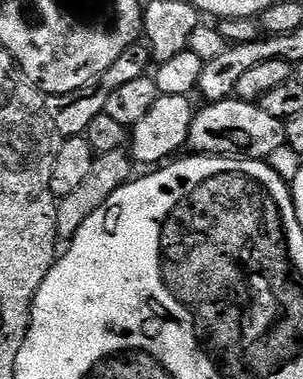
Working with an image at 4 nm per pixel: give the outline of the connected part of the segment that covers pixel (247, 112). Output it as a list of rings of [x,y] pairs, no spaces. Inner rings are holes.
[[[236,97],[202,106],[194,114],[187,147],[199,155],[220,155],[226,159],[268,160],[275,149],[286,146],[285,124],[280,119],[263,113],[260,105]]]

